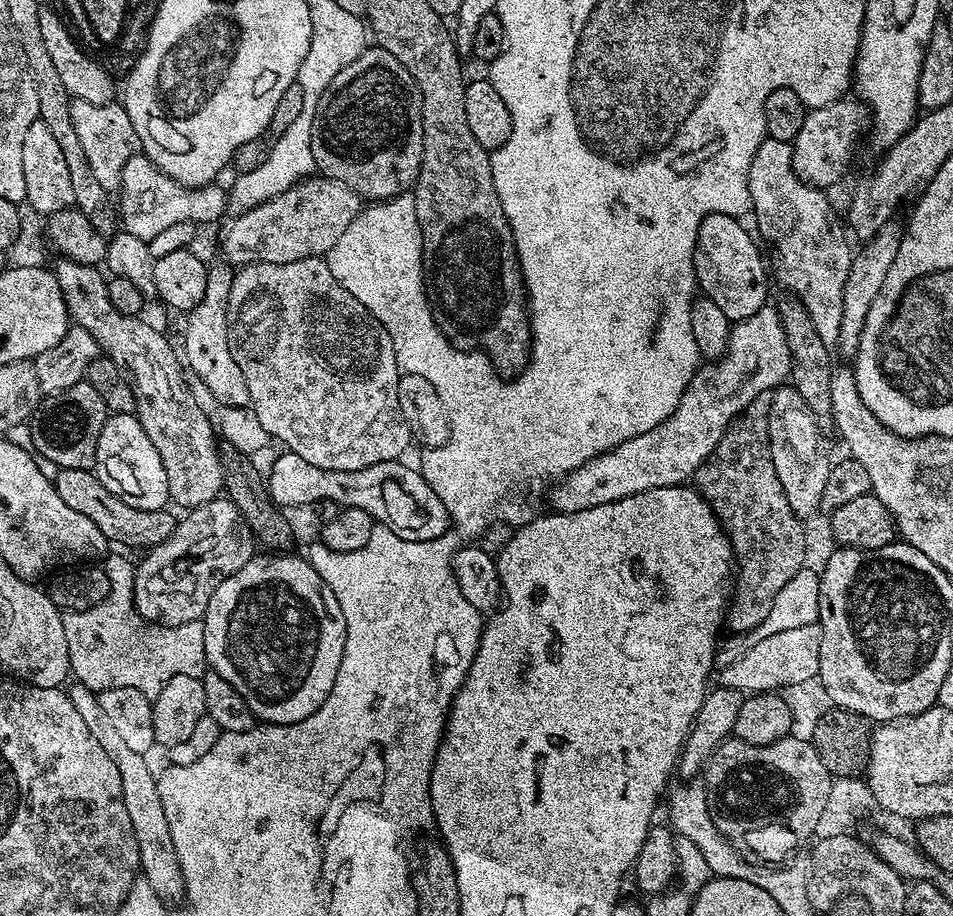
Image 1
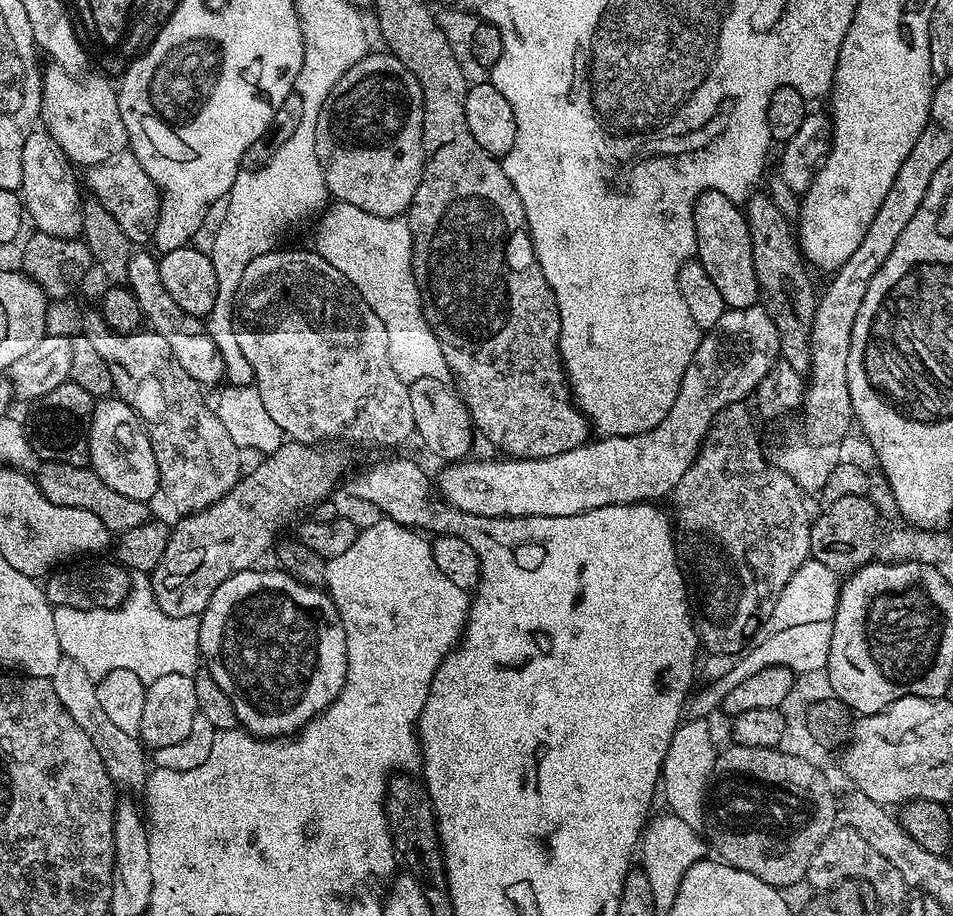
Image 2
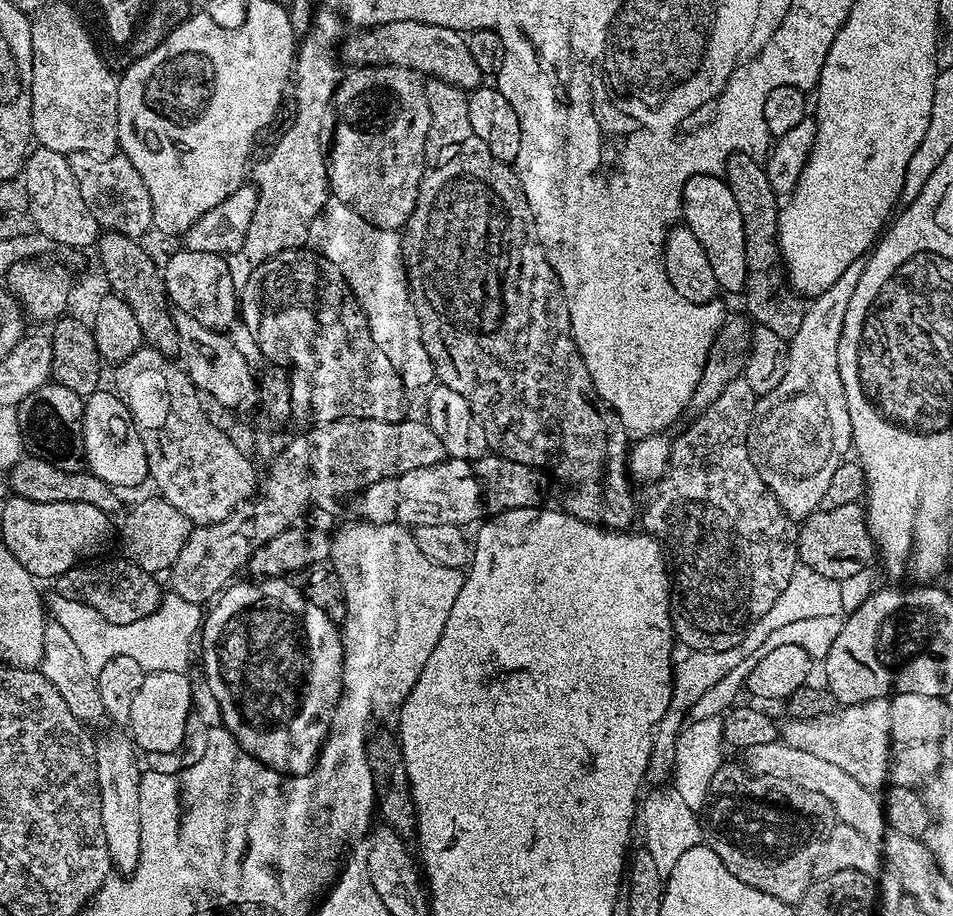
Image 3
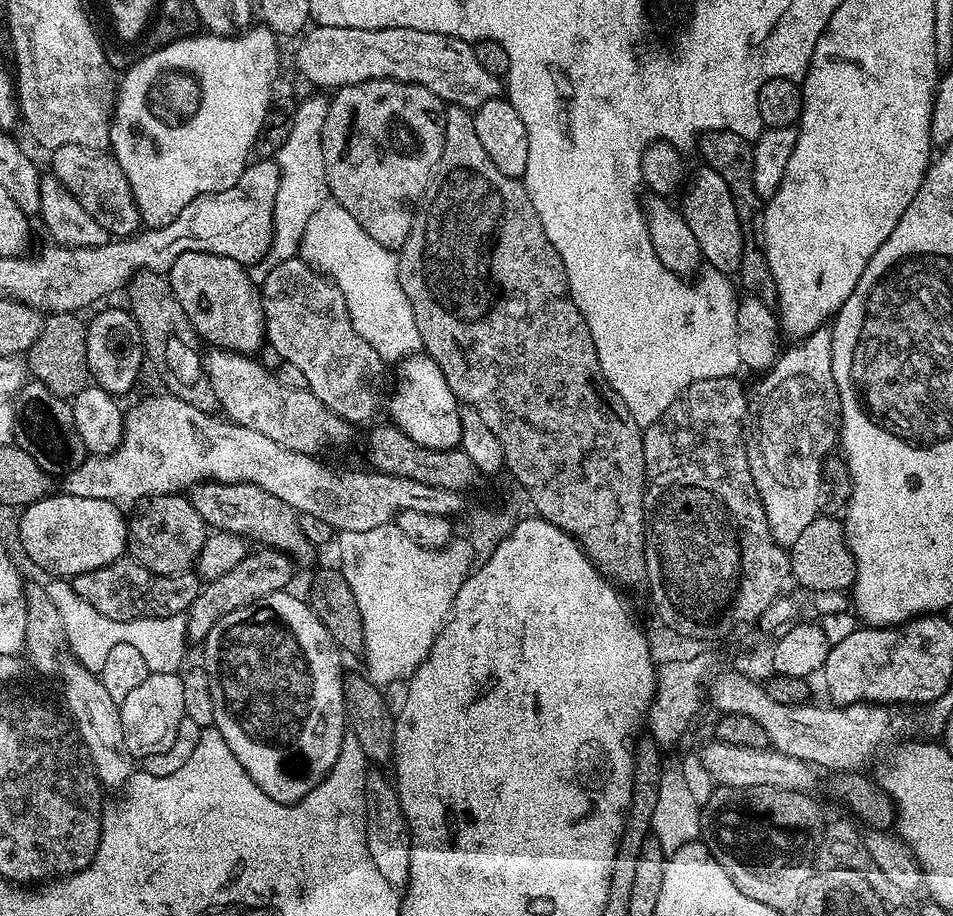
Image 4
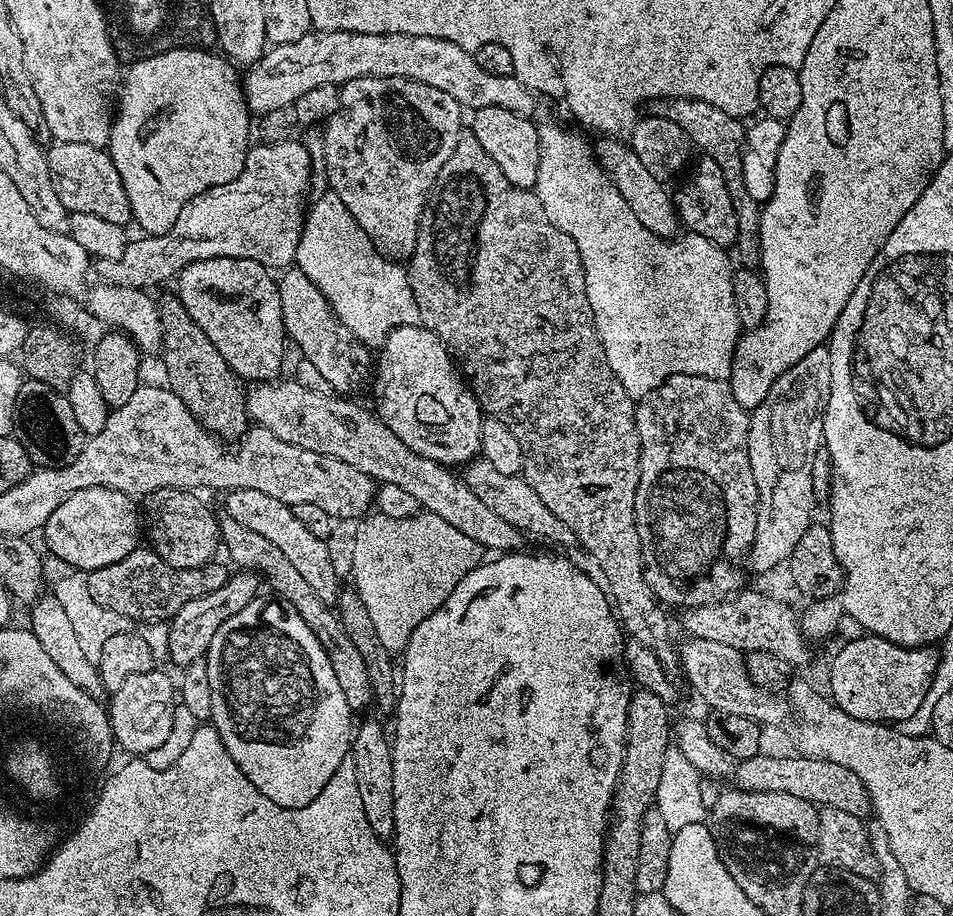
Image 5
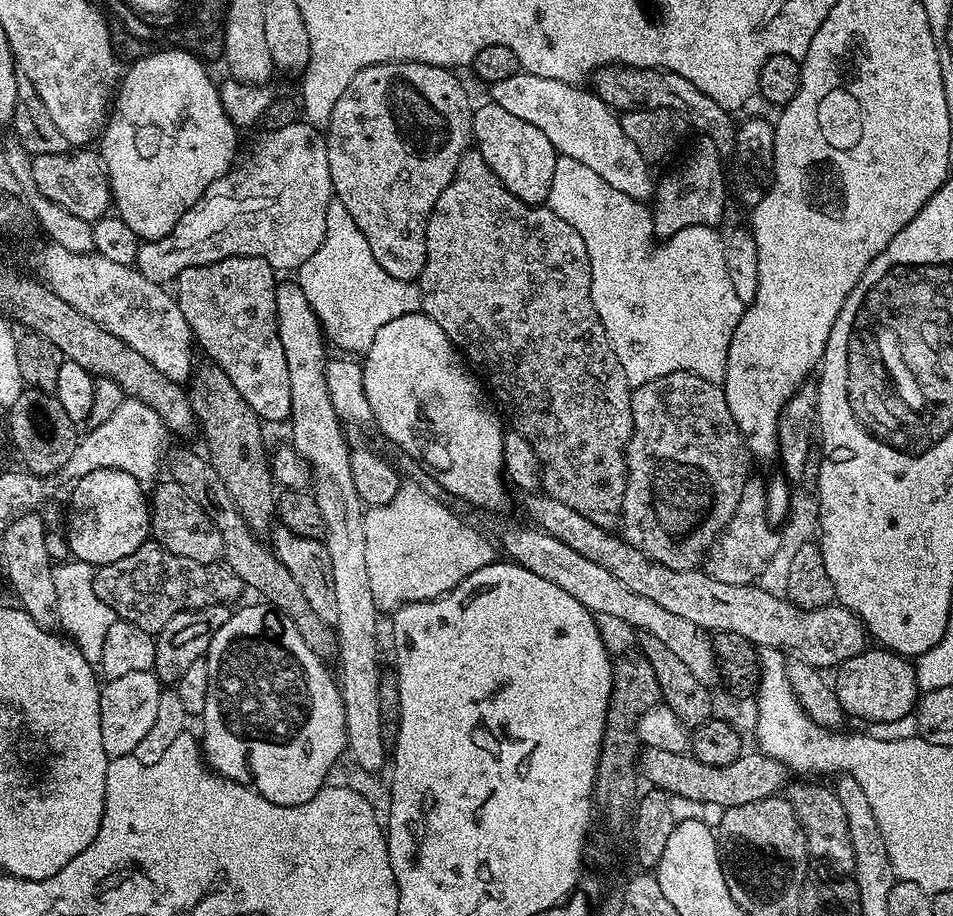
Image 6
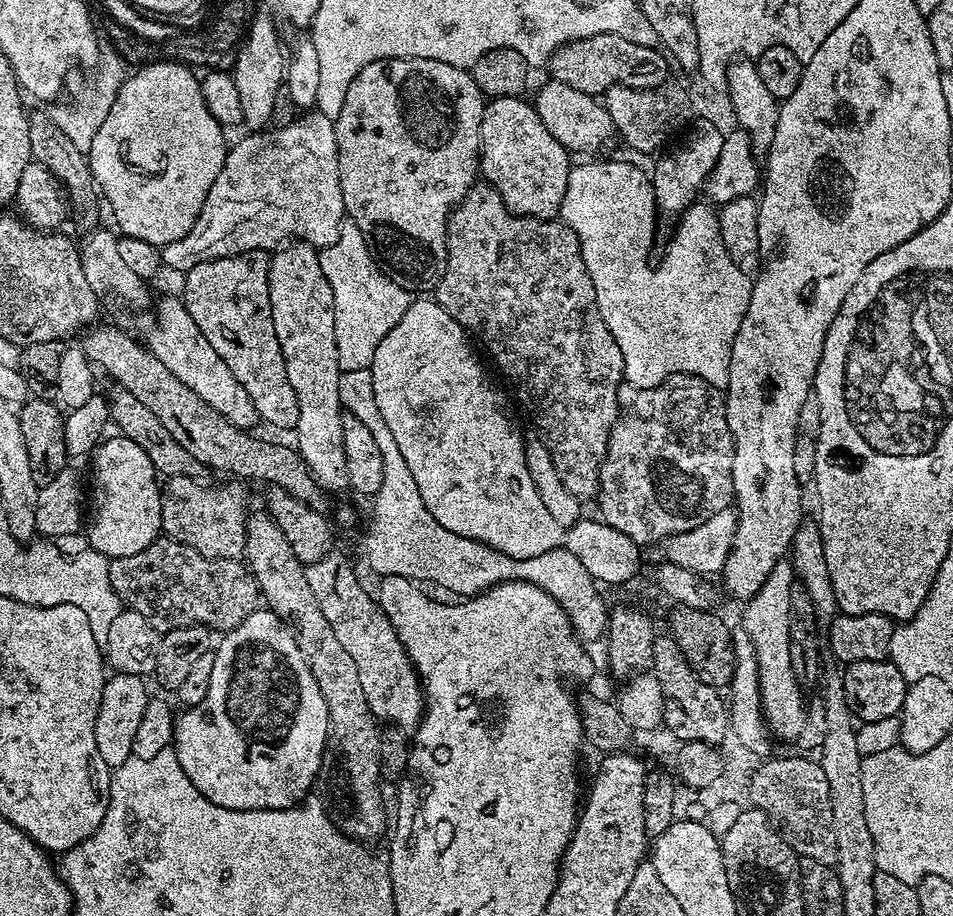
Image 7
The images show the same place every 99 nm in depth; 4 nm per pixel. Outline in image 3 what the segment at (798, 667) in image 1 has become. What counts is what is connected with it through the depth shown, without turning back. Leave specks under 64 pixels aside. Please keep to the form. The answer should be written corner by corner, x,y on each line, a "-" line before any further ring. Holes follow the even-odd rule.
830,615
829,617
802,618
801,621
790,622
789,625
774,630
773,633
762,642
762,645
754,654
750,654
741,665
736,667
736,669
730,670
729,674
726,674
717,685
710,686
710,689
706,690
706,693
698,698
698,701
688,711
685,724
694,725
697,722
702,722
703,719
712,717
718,718
726,713
728,709
735,705
737,701
735,700
736,694
739,690
742,690
749,674
756,668
759,660
776,648
788,645
800,646
800,648
804,648
814,660
822,660
826,654
830,652
830,648
834,644
835,639
838,638
838,633
842,630
843,625
844,619
841,615

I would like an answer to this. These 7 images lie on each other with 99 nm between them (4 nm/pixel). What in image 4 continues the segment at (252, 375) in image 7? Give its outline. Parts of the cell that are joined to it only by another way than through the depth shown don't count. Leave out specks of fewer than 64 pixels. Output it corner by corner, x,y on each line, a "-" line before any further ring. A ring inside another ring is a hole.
187,252
182,254
174,266
167,273
168,281
172,284
178,302
182,302
182,310
196,327
196,335
201,341
212,343
217,348
225,348
228,352
242,352
256,354
260,347
265,347
266,331
264,329
264,301
257,281
253,280
252,273
245,265
234,258
226,258
218,254
205,252

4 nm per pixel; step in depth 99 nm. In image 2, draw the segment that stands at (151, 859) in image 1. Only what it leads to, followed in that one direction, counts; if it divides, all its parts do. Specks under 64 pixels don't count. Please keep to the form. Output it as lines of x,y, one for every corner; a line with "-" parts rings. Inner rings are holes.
64,656
61,657
50,679
58,700
62,706
66,707
70,718
89,735
90,742
93,743
94,750
106,766
113,783
121,787
124,785
136,792
143,791
150,771
145,747
136,736
126,734
124,730
118,730
118,726
103,713
102,706
99,705
96,681
92,679
92,676
88,675
78,662

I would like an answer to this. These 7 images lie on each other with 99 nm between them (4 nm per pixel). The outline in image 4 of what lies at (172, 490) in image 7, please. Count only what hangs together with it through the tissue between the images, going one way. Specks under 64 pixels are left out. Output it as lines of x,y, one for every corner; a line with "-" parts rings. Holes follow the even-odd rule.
161,494
158,496
146,496
143,500
135,501
136,508
130,512
128,520
128,546
127,555
138,561
146,570
163,576
176,576
179,572
189,571
195,565
200,556
202,546
208,541
210,529
204,523
202,514
194,510
191,499
184,494

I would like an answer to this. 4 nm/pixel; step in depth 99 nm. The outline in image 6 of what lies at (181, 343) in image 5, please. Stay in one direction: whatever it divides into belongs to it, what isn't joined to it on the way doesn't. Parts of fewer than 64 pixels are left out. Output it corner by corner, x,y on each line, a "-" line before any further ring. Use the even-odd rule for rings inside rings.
211,362
195,369
190,381
190,399
199,431
204,431
204,440
208,443
207,459
212,461
214,470
218,470
218,478
226,482
226,490
230,490
230,498
234,498
246,526
257,534
267,533
278,516
278,488
272,478
269,453
264,453
260,416
254,414
246,398
234,390
234,382

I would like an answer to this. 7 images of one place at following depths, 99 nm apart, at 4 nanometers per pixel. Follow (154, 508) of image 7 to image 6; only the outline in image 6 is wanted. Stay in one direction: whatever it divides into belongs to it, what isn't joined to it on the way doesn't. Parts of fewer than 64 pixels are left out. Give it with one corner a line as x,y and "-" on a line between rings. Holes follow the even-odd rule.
103,468
75,481
73,488
66,535
75,559
93,566
118,562
149,539
150,504
141,481
117,468

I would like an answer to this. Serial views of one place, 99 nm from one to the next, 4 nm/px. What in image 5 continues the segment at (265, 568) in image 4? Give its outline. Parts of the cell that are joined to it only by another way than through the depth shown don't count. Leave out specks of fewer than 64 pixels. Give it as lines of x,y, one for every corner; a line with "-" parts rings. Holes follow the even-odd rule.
236,570
229,575
226,583
218,586
218,590
210,590
210,594
194,598
194,602
186,602
186,606
182,606
167,625
168,660
183,666
205,659
214,634
218,634
218,626
222,626
226,618
234,618
234,614
238,614
238,610
244,609
251,600
257,599
259,588
262,588
262,580
255,572

